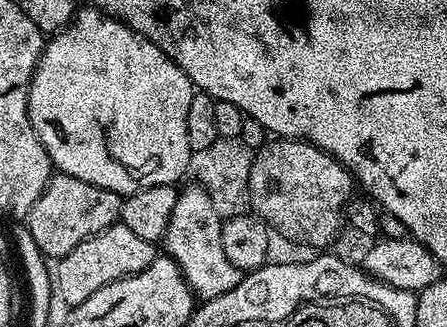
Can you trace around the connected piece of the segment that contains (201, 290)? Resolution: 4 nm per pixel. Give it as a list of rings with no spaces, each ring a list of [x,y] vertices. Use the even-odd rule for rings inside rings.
[[[192,184],[179,193],[161,245],[166,246],[165,253],[180,268],[195,299],[224,296],[224,292],[232,292],[232,288],[236,288],[244,276],[243,270],[236,268],[236,264],[224,256],[224,244],[220,244],[223,221],[222,215],[213,206],[209,192],[202,185]]]

